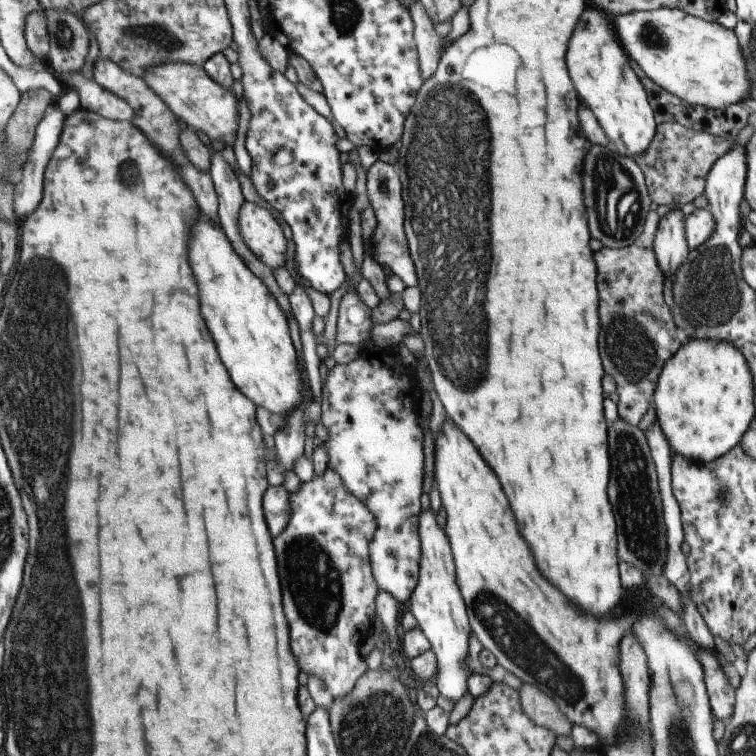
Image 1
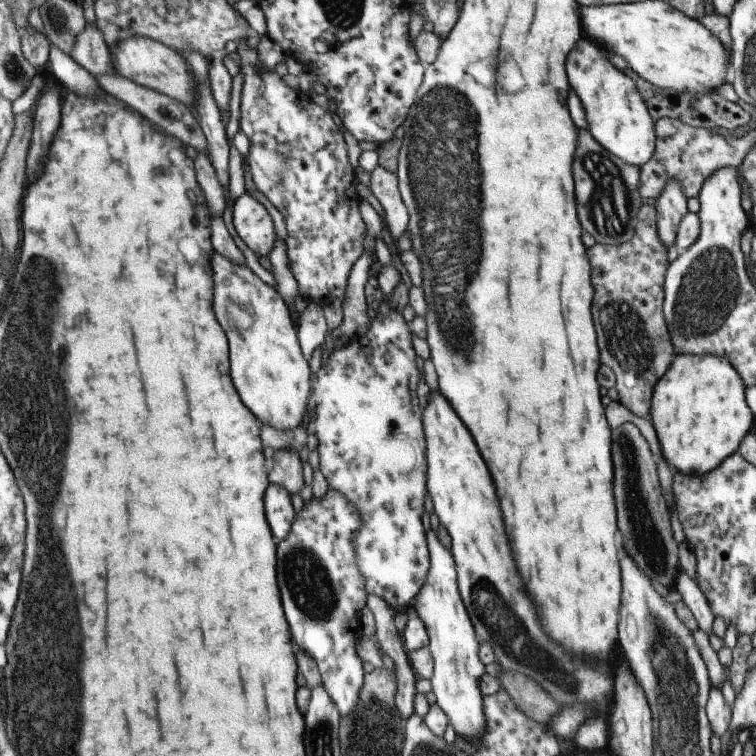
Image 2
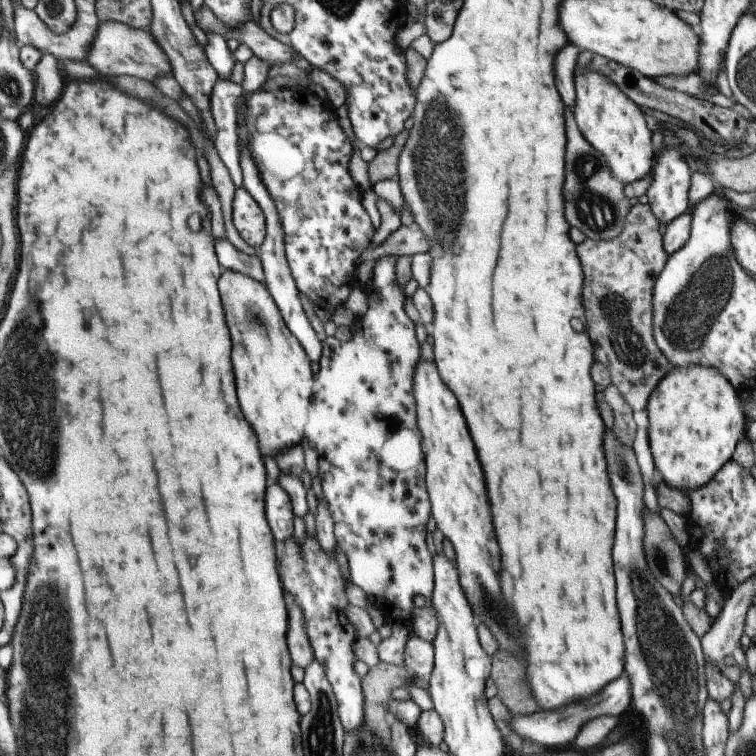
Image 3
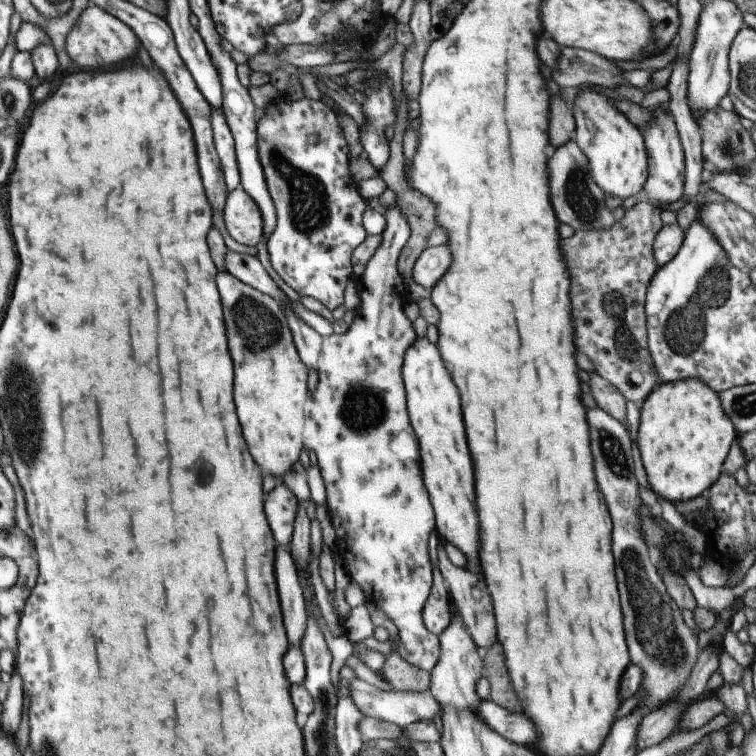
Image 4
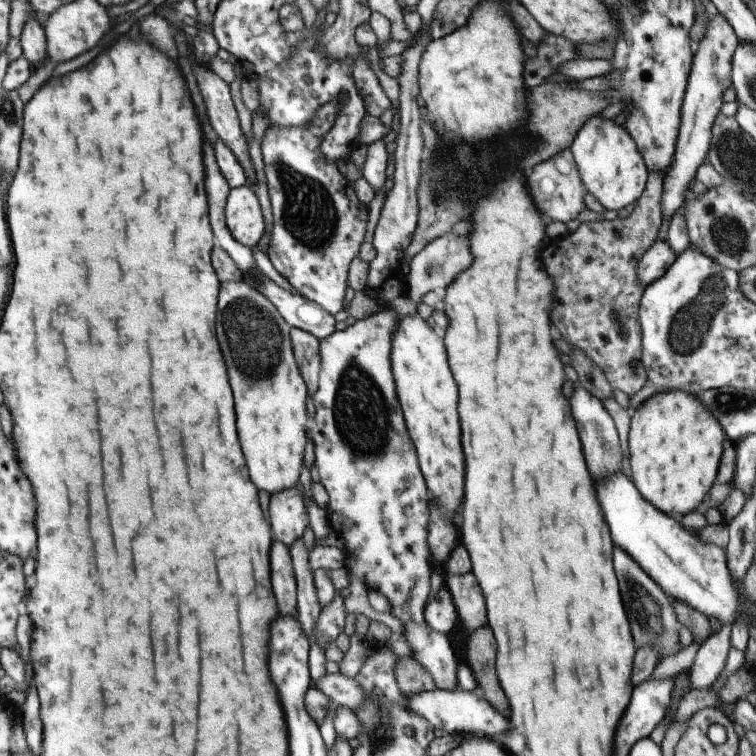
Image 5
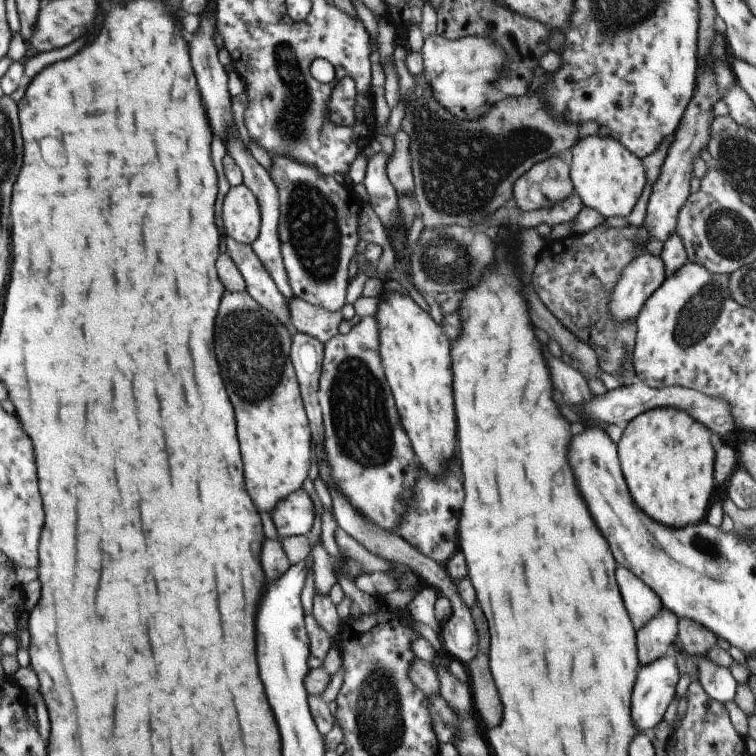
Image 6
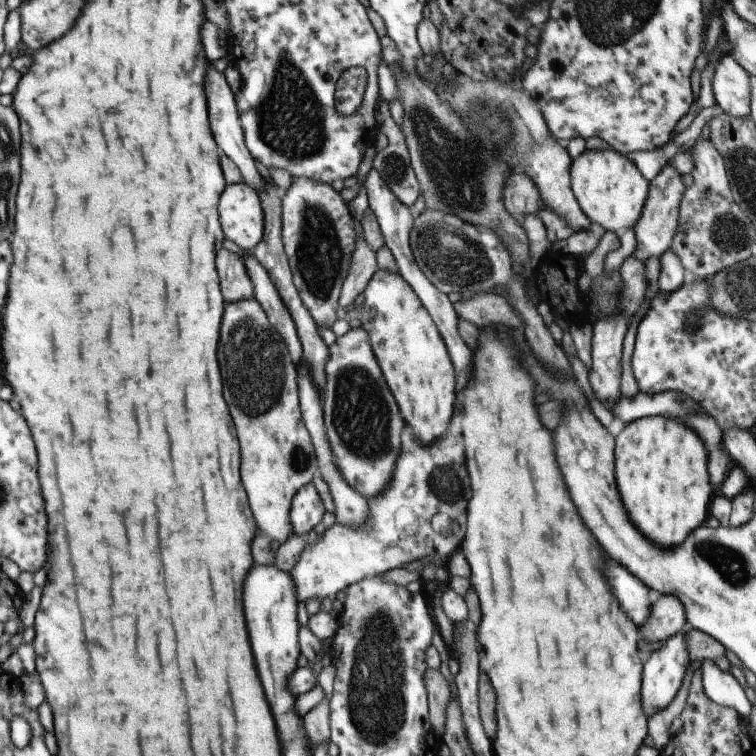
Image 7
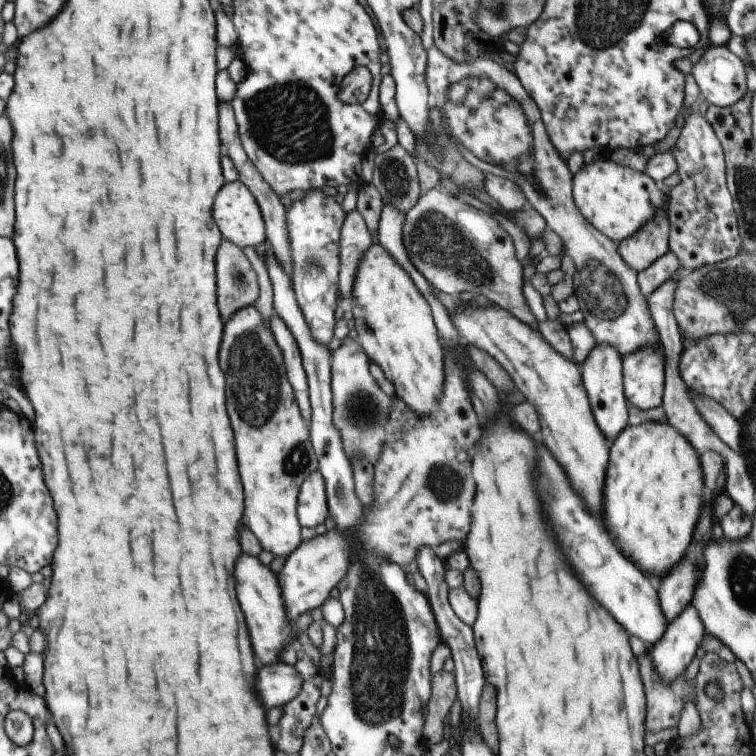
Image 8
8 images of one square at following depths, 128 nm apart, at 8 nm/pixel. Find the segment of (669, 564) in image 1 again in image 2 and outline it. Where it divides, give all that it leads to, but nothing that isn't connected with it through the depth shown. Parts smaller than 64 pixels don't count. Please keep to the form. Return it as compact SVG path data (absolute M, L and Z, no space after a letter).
M679 566L679 568L680 570L675 576L673 589L680 592L684 604L693 612L699 628L708 634L708 639L710 639L712 647L718 652L725 644L722 638L712 633L712 625L716 617L706 600L706 596L704 596L704 593L700 590L696 581L693 580L681 566Z

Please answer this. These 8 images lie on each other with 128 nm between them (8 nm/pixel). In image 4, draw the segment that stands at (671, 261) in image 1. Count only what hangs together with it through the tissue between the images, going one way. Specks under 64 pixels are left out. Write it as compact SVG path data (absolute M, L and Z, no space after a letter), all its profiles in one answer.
M666 104L659 106L665 109L668 115L664 114L664 112L653 112L653 120L649 123L649 126L643 127L640 130L645 140L648 155L648 178L643 186L645 200L650 201L663 210L665 204L670 204L683 198L685 187L685 152L678 129L669 114Z

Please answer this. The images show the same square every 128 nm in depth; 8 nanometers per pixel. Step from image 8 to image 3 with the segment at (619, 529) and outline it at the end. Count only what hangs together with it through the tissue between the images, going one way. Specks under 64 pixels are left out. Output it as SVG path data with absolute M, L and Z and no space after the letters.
M674 367L654 388L647 402L650 428L649 446L654 458L656 477L683 492L708 484L723 464L732 460L738 441L747 438L743 402L739 390L714 367Z

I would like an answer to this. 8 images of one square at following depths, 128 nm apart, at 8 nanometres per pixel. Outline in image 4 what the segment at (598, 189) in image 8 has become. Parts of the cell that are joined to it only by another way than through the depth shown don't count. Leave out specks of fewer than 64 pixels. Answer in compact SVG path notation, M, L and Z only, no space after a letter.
M588 87L574 101L573 139L586 153L594 182L608 195L628 198L639 193L648 178L648 155L640 128L606 96Z

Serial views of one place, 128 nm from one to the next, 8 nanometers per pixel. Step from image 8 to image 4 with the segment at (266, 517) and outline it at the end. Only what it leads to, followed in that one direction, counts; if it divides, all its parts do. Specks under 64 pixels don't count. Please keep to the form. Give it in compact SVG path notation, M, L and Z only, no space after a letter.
M228 271L218 273L216 284L222 296L228 348L236 370L234 404L242 432L256 464L281 482L283 474L299 460L304 448L303 427L307 421L306 405L310 401L309 368L299 357L279 302L238 280Z

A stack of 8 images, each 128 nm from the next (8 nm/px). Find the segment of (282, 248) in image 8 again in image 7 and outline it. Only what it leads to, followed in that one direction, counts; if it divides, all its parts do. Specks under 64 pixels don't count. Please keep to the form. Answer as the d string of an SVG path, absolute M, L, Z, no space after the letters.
M214 64L206 72L206 98L208 98L208 112L210 112L210 126L214 132L214 140L220 148L220 154L229 156L241 170L244 182L248 183L256 192L265 187L264 178L256 169L256 159L249 153L245 143L245 133L239 121L235 95L232 93L224 73L218 71Z

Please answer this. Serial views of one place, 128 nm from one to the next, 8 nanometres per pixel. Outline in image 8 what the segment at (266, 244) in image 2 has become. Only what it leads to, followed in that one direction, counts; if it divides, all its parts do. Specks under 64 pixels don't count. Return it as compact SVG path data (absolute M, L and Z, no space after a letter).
M238 181L224 183L216 200L212 216L224 239L238 248L265 243L265 222L257 200L249 188Z

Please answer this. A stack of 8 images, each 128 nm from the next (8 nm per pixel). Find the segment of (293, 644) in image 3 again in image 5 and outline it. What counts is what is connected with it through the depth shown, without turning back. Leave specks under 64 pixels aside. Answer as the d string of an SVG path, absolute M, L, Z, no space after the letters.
M274 542L270 552L270 566L272 566L270 570L272 588L278 600L280 614L294 617L297 614L297 580L289 547L283 542Z

